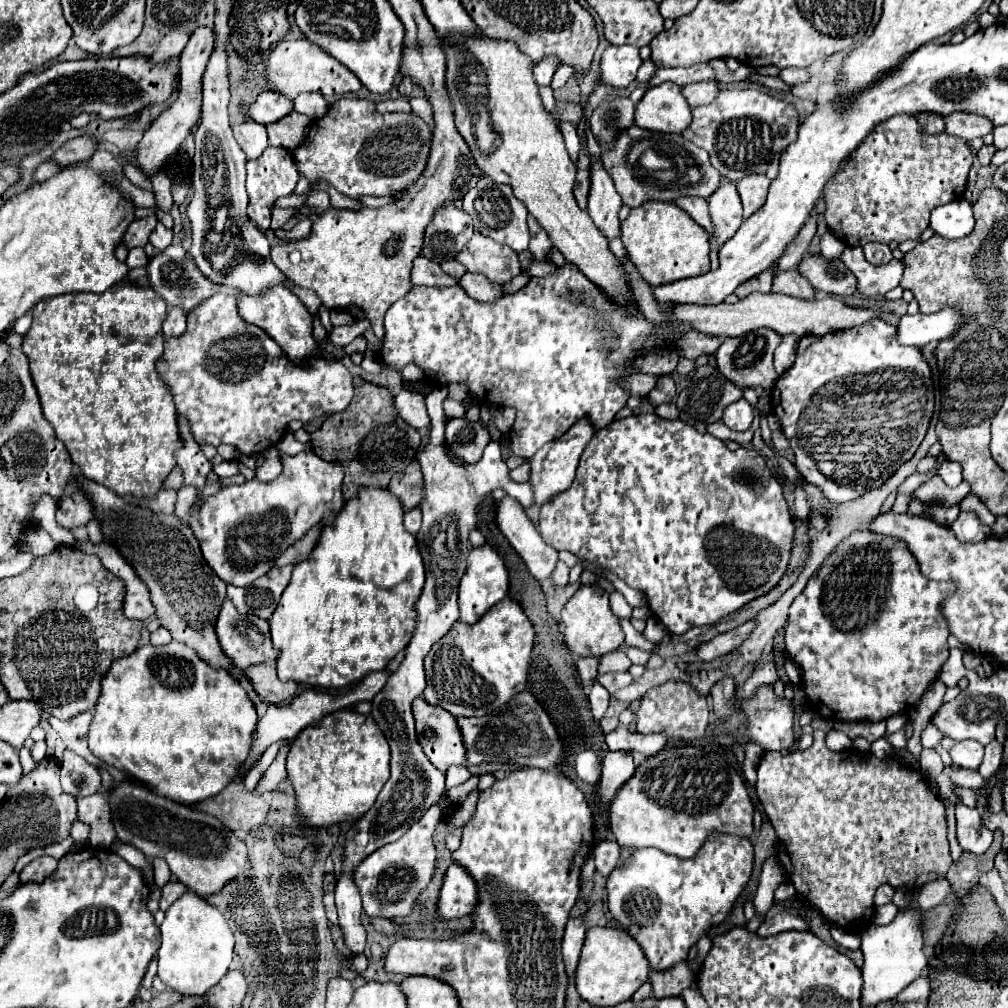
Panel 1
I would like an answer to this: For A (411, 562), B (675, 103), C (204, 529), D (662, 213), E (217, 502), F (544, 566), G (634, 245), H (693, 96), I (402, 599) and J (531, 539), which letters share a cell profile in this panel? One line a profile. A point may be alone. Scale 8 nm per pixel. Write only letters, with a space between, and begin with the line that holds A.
A I
B
C E
D G
F J
H

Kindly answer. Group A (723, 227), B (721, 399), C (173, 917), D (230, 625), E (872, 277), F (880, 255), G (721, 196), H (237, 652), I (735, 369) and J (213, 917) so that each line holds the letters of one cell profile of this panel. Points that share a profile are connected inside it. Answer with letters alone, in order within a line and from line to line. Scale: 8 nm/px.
A G
B
C J
D H
E
F
I

